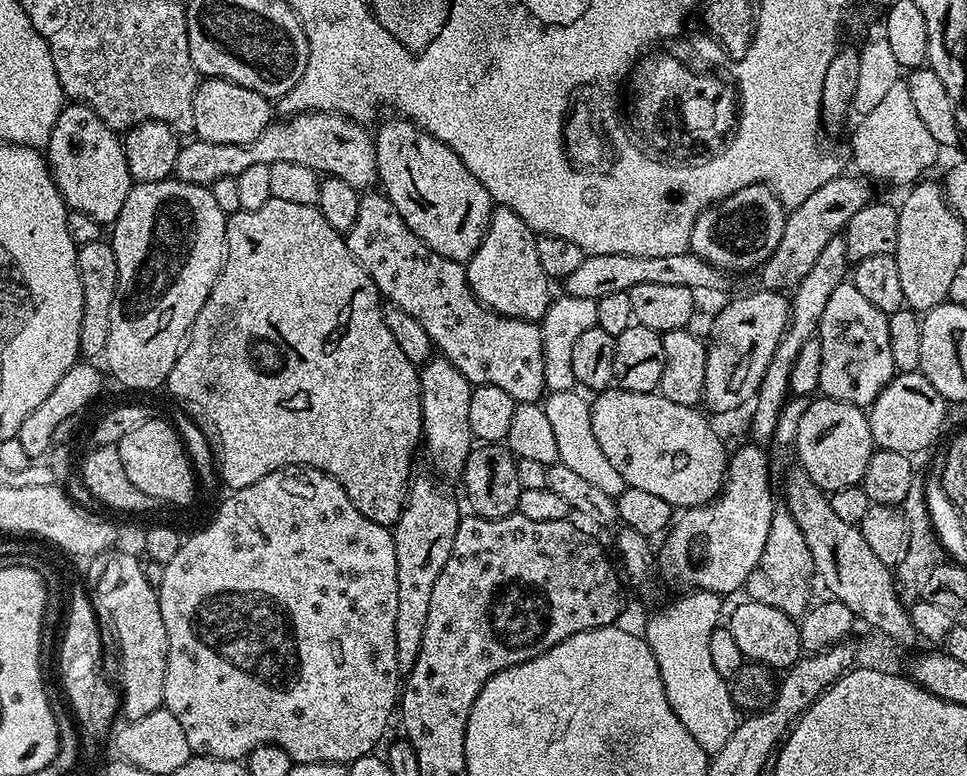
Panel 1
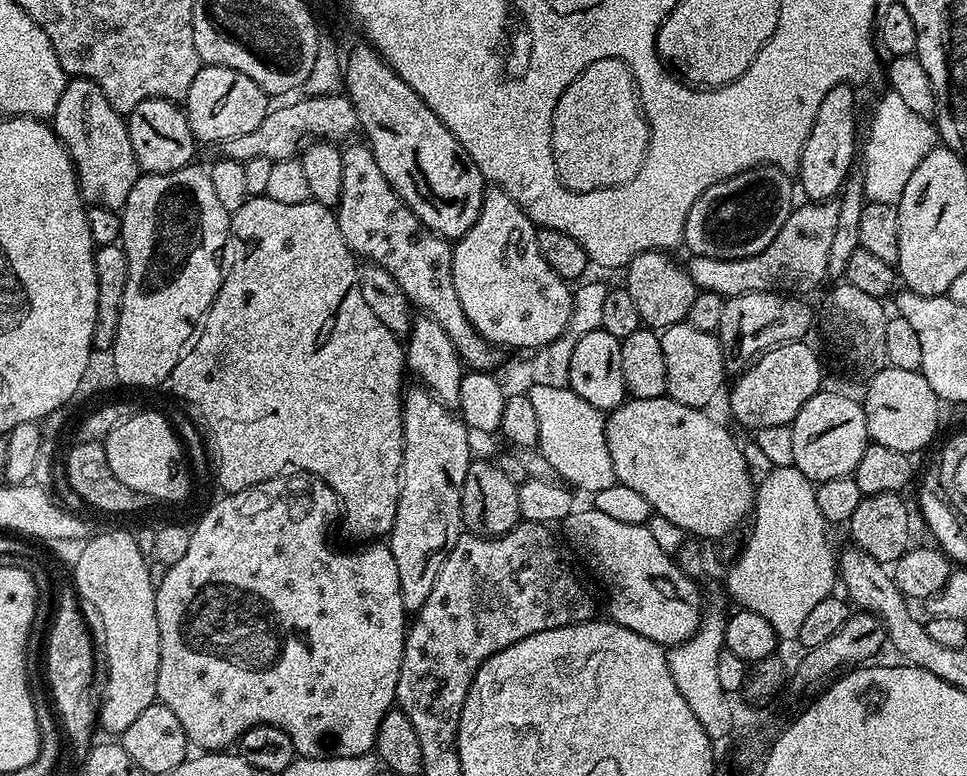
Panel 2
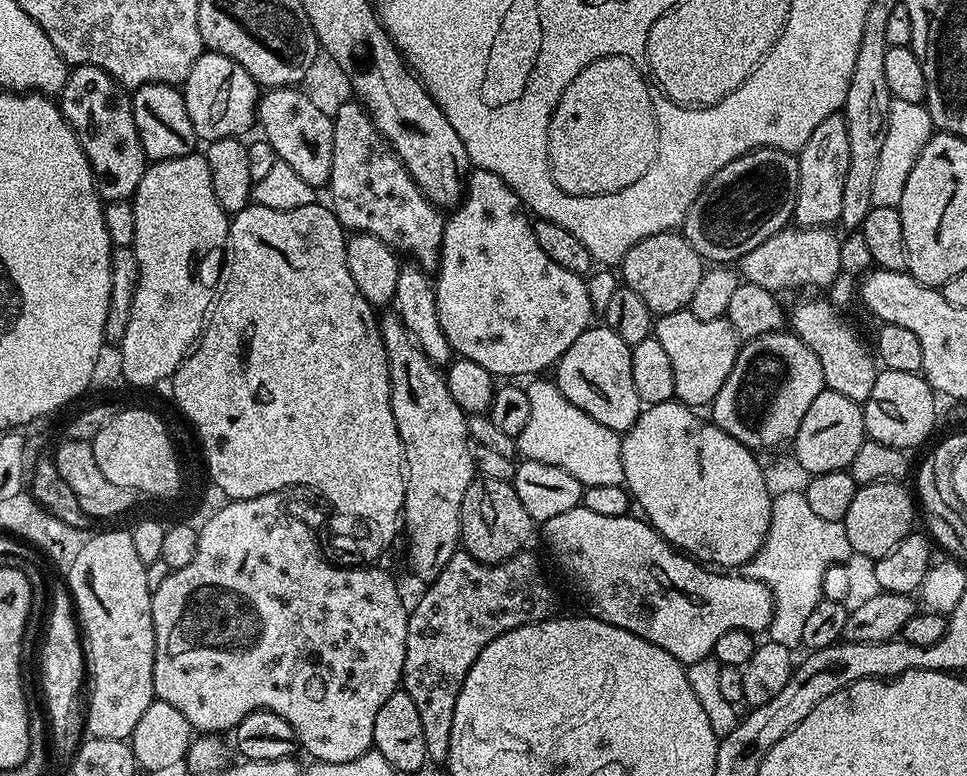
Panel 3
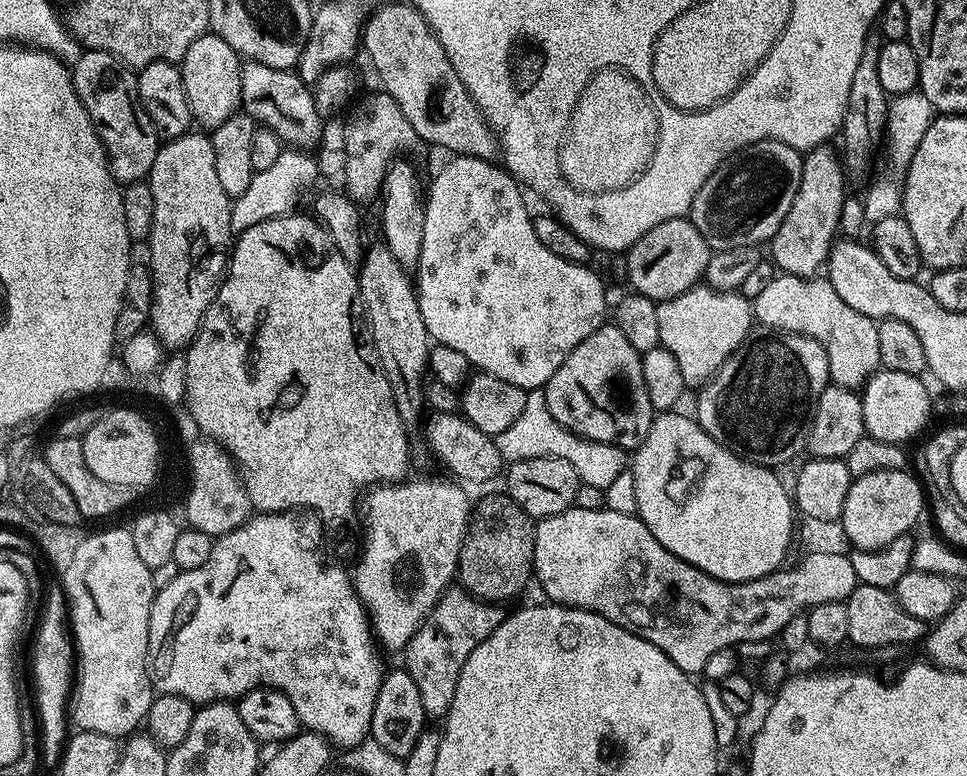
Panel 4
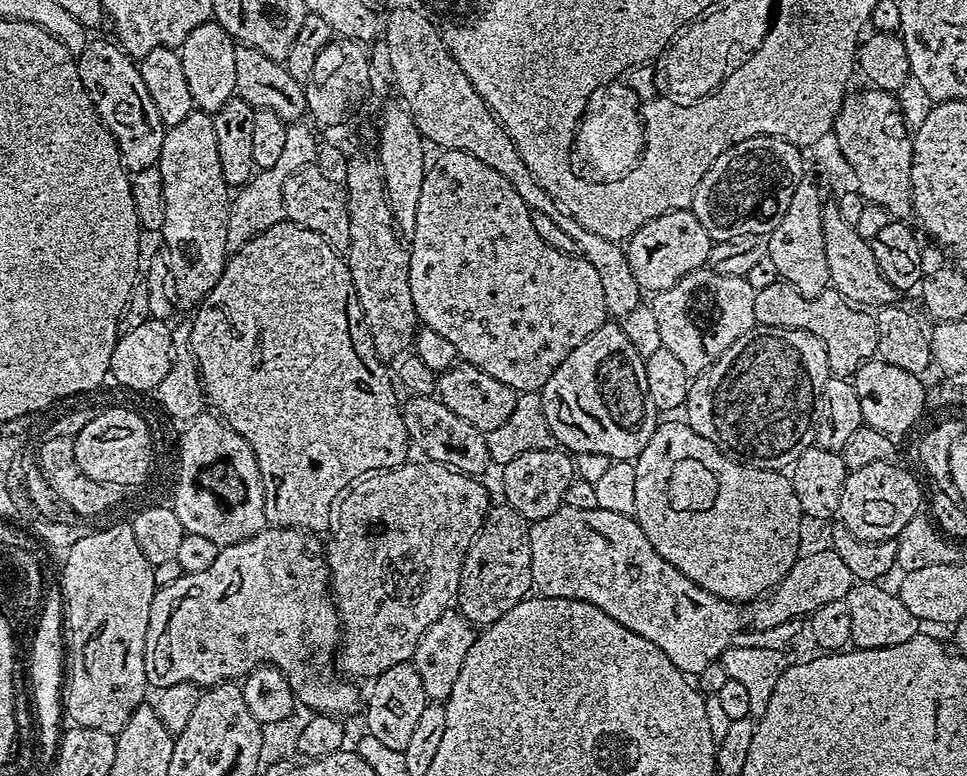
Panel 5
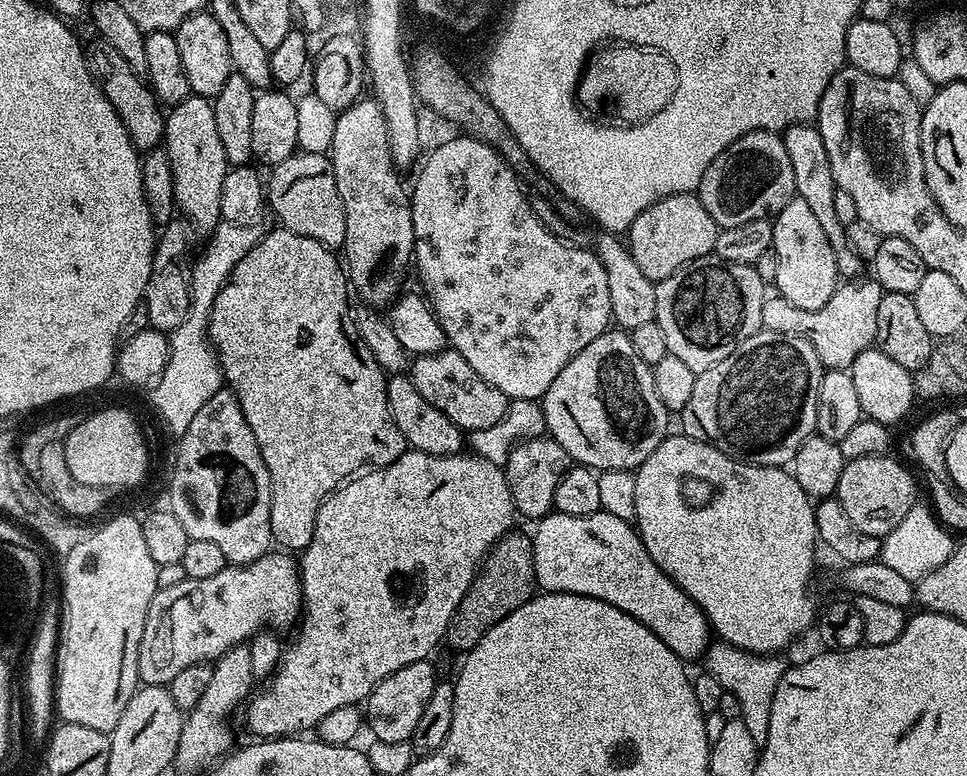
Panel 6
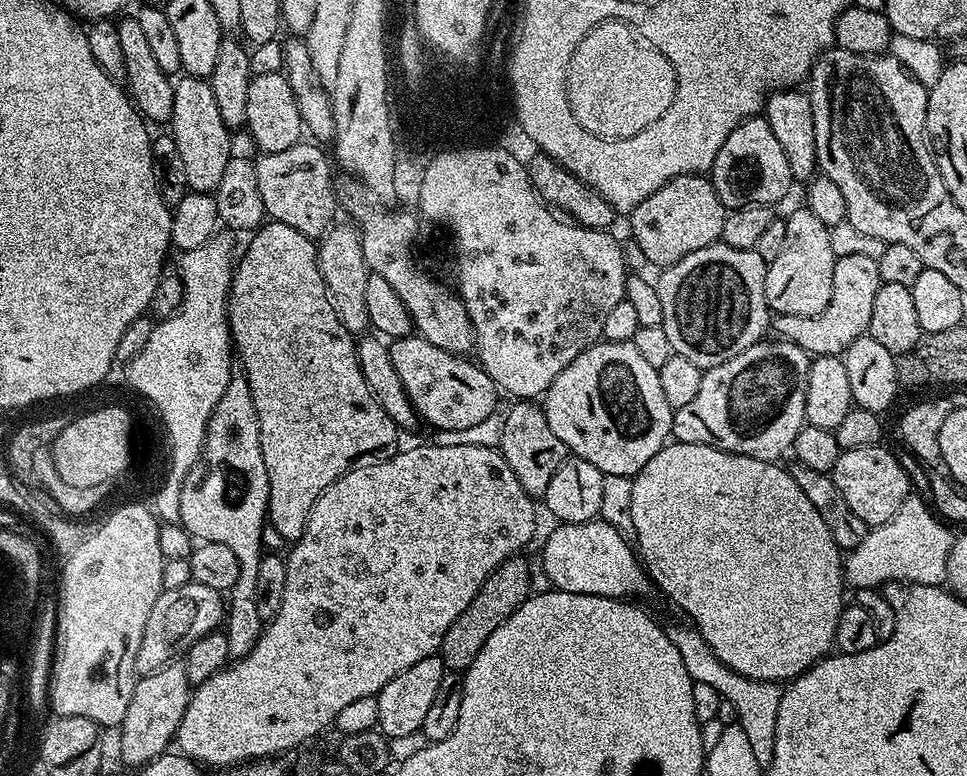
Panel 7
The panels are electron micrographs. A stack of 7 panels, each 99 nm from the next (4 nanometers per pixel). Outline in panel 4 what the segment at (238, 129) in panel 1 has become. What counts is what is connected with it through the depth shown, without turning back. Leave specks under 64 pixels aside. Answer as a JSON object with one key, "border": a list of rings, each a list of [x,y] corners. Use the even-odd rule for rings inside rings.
{"border":[[[211,34],[200,36],[194,42],[194,46],[190,46],[190,50],[186,50],[178,67],[182,74],[184,93],[192,111],[193,121],[201,129],[217,128],[222,126],[222,122],[226,122],[231,116],[237,115],[238,109],[241,107],[242,60],[231,46],[222,42],[222,38]]]}

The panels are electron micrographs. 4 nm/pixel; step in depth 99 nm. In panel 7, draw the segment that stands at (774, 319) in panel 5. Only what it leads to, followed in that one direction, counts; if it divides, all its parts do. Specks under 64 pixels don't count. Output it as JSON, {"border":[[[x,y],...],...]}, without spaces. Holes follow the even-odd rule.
{"border":[[[864,254],[837,257],[830,302],[827,304],[826,310],[818,316],[776,316],[774,320],[775,335],[802,346],[804,352],[812,356],[843,355],[850,343],[867,333],[871,307],[881,283],[876,260]]]}

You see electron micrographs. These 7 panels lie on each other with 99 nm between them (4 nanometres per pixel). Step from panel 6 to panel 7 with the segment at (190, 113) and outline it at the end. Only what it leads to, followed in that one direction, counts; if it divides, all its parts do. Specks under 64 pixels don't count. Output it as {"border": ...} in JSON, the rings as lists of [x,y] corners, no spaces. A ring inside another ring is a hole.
{"border":[[[184,74],[175,81],[170,134],[174,138],[174,146],[178,146],[178,158],[182,158],[182,170],[186,170],[189,189],[193,192],[215,193],[226,164],[234,155],[233,133],[222,122],[214,90],[207,79]]]}

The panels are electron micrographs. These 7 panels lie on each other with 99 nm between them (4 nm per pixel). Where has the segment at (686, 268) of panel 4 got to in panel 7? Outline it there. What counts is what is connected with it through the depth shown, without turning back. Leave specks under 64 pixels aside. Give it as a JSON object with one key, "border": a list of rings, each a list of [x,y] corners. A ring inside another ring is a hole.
{"border":[[[707,175],[679,176],[666,186],[654,190],[646,202],[633,208],[631,239],[657,266],[667,266],[686,258],[686,254],[694,254],[694,250],[702,250],[702,246],[710,246],[720,240],[726,209],[714,190],[711,179]]]}

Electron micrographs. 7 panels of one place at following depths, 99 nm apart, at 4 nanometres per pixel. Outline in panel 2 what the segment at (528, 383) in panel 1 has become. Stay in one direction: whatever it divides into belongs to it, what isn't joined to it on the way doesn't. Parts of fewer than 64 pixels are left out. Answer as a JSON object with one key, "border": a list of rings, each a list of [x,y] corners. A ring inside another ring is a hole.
{"border":[[[349,143],[340,153],[342,198],[334,209],[342,238],[346,238],[346,246],[357,257],[365,256],[365,261],[388,270],[394,276],[394,282],[402,286],[402,294],[406,294],[413,309],[434,318],[434,322],[438,322],[438,326],[450,334],[450,342],[454,342],[456,353],[471,371],[496,370],[502,356],[501,349],[478,335],[458,302],[458,294],[454,294],[453,245],[431,232],[412,213],[410,206],[406,206],[390,182],[386,182],[386,174],[378,170],[378,162],[374,162],[374,154],[367,143],[356,143]]]}

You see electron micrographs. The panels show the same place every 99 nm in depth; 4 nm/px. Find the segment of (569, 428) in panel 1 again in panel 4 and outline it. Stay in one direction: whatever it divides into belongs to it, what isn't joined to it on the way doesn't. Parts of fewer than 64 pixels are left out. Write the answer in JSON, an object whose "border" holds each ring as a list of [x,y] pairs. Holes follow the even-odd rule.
{"border":[[[540,390],[528,392],[522,415],[494,439],[498,446],[498,454],[502,454],[505,462],[529,460],[539,456],[562,458],[570,462],[570,466],[574,466],[580,483],[586,486],[606,489],[618,475],[626,471],[625,449],[617,448],[615,444],[588,440],[587,437],[579,436],[571,429],[564,428],[546,406],[546,398]]]}

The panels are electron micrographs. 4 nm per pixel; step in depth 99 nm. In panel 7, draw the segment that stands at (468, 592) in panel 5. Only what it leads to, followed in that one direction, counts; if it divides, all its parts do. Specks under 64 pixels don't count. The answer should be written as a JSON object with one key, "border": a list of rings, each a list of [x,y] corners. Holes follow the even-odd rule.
{"border":[[[517,554],[499,564],[488,575],[486,582],[482,582],[470,606],[466,606],[466,610],[458,614],[450,630],[446,630],[438,655],[447,671],[463,673],[464,669],[470,666],[470,662],[478,658],[478,650],[486,646],[486,638],[490,638],[490,634],[494,634],[494,630],[498,630],[498,626],[502,626],[502,622],[506,622],[506,618],[510,618],[510,614],[514,614],[514,610],[518,610],[518,606],[528,600],[532,592],[532,570],[529,561],[524,561],[524,558],[523,555]]]}

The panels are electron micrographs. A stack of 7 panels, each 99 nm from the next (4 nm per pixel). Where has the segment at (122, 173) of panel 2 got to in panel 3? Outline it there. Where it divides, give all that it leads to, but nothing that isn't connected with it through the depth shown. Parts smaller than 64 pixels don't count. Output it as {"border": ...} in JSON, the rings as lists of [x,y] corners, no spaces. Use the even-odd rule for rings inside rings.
{"border":[[[78,64],[69,71],[58,94],[60,112],[76,131],[96,179],[96,187],[105,201],[126,200],[136,192],[146,167],[138,126],[134,126],[131,95],[106,70],[93,64]]]}

